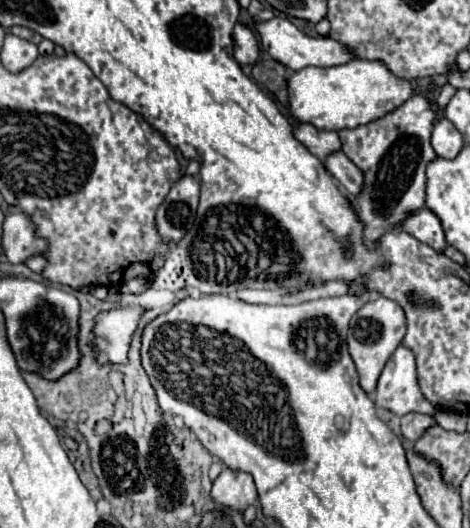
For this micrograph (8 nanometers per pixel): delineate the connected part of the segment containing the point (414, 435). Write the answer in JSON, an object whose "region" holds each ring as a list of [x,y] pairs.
{"region":[[[406,413],[406,415],[400,417],[400,431],[402,431],[402,437],[406,441],[414,443],[434,423],[436,421],[430,415],[424,415],[424,413]]]}

